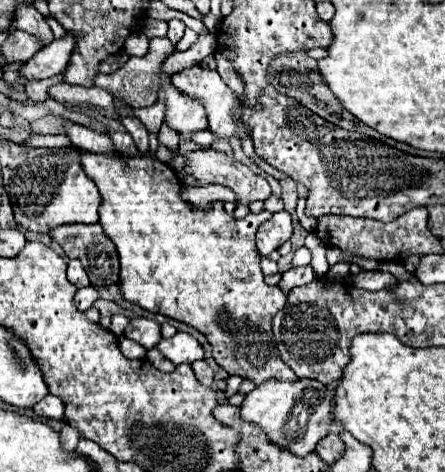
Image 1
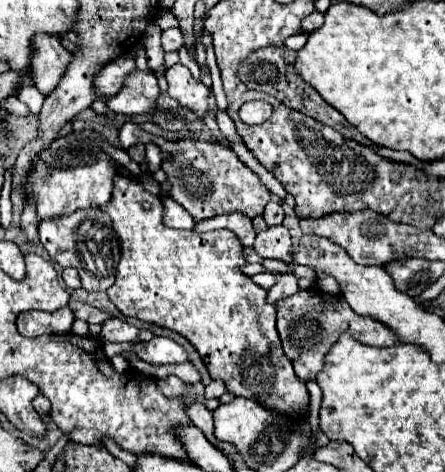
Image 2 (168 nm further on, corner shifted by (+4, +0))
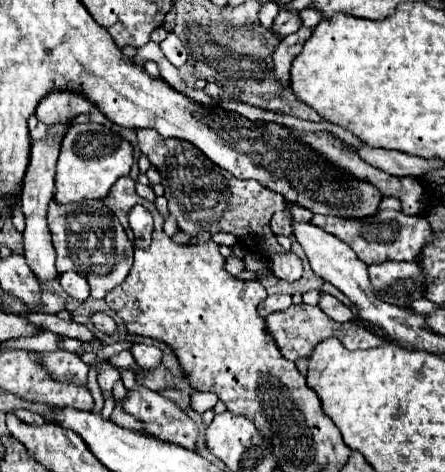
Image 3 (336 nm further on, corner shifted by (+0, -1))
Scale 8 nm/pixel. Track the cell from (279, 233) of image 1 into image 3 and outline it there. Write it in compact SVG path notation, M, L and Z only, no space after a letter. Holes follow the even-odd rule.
M294 252L274 256L274 260L270 260L270 268L276 278L286 282L296 282L302 276L302 262Z

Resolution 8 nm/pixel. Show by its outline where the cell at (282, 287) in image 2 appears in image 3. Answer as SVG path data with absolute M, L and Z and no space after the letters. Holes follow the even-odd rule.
M274 294L274 296L268 296L268 298L258 306L258 314L260 314L262 318L266 318L268 314L286 310L290 304L292 304L292 296L286 296L286 294Z

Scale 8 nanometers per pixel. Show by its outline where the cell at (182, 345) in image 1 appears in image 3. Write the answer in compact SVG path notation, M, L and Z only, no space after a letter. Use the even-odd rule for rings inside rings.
M134 344L130 348L136 364L142 368L142 370L152 370L160 364L160 358L162 358L162 352L156 348L156 346L146 346L146 344Z

